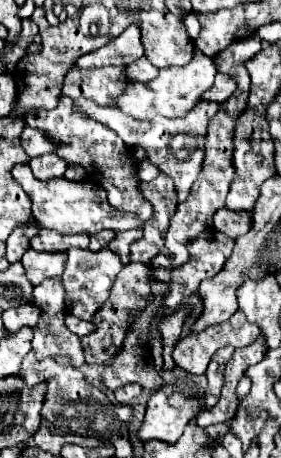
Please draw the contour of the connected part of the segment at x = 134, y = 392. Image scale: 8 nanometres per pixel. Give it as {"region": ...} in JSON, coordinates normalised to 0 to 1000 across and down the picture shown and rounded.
{"region":[[[452,838],[452,843],[431,843],[423,852],[409,852],[409,869],[423,882],[466,882],[480,878],[480,869],[509,856],[509,847],[495,838]]]}

